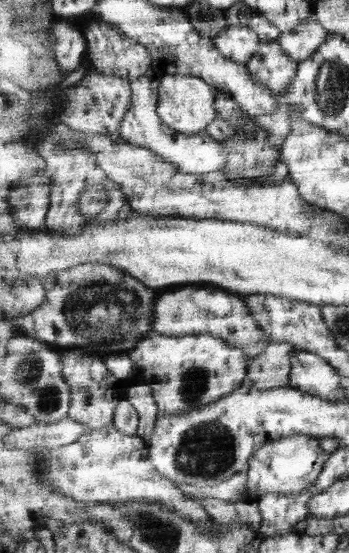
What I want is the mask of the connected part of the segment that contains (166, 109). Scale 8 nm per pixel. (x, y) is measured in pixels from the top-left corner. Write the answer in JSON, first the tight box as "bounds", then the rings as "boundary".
{"bounds":[158,74,219,135],"boundary":[[[191,74],[161,75],[158,115],[165,124],[177,132],[189,135],[206,132],[211,123],[219,117],[215,109],[217,96],[217,89],[202,77]]]}

